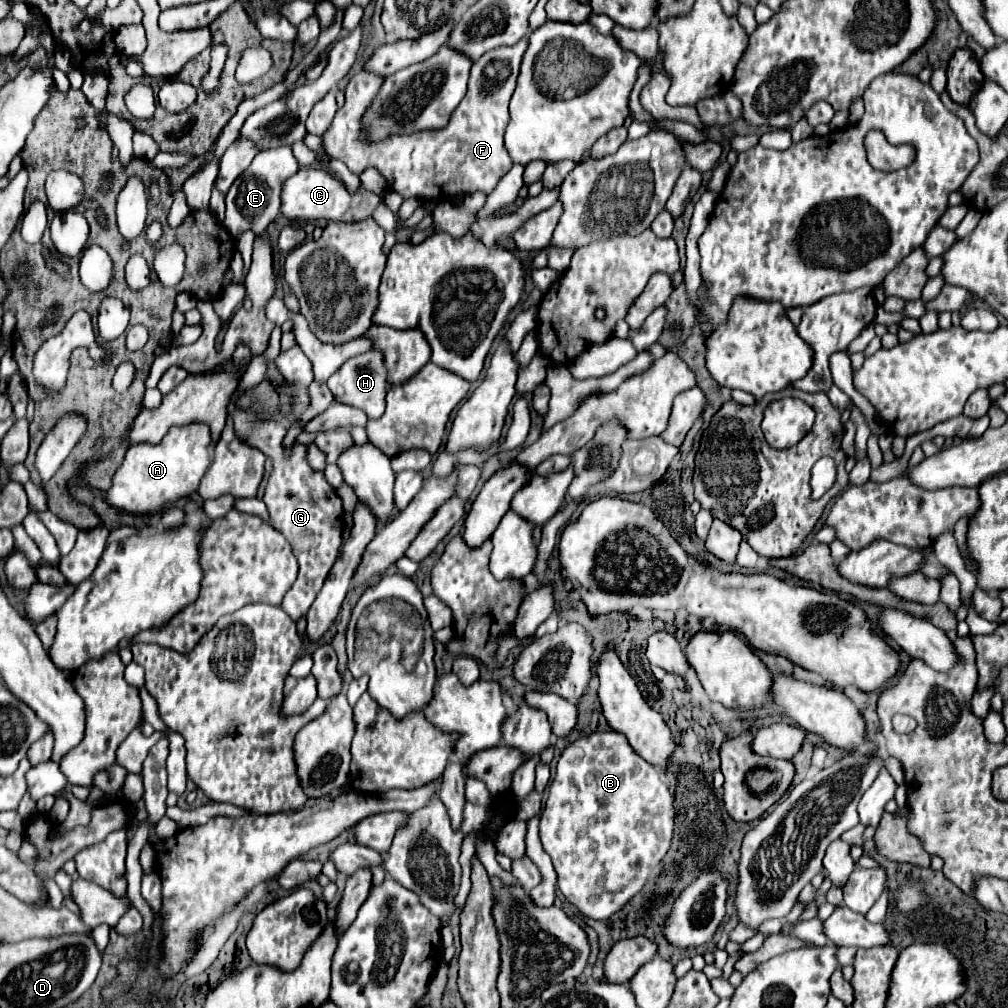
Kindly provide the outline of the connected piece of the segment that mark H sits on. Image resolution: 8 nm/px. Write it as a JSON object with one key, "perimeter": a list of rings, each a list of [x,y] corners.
{"perimeter":[[[367,351],[357,357],[351,357],[341,365],[339,371],[335,371],[327,379],[327,387],[333,393],[333,399],[337,403],[357,407],[367,413],[369,419],[379,419],[385,411],[385,395],[387,395],[387,371],[383,365],[383,355],[379,351]]]}

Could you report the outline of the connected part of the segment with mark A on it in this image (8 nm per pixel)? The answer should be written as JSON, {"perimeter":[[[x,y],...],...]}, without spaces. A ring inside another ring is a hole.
{"perimeter":[[[191,423],[185,427],[173,427],[163,443],[159,445],[135,445],[125,453],[121,467],[113,475],[111,489],[105,491],[103,499],[109,507],[129,513],[145,515],[159,511],[175,501],[189,497],[197,491],[201,477],[211,465],[209,455],[211,433],[205,423]]]}

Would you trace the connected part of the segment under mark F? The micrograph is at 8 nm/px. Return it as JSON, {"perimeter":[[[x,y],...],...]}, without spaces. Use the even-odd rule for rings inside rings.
{"perimeter":[[[523,37],[515,47],[497,47],[495,51],[489,51],[473,63],[471,67],[471,77],[469,77],[469,89],[465,99],[459,103],[459,107],[453,111],[449,125],[445,129],[433,129],[433,131],[417,131],[411,135],[391,135],[385,141],[379,143],[365,143],[359,135],[361,131],[361,115],[369,107],[369,103],[375,97],[375,91],[379,91],[383,77],[359,71],[357,75],[351,77],[347,89],[345,89],[345,105],[337,111],[331,127],[321,135],[321,143],[325,153],[331,157],[343,161],[351,173],[363,173],[367,167],[375,167],[387,181],[387,189],[399,193],[403,199],[409,197],[419,197],[421,201],[429,203],[441,203],[441,201],[451,201],[457,195],[467,195],[475,191],[491,193],[495,189],[495,183],[513,167],[513,161],[503,145],[503,133],[509,123],[509,99],[515,91],[515,81],[519,75],[519,63],[521,57],[527,49],[527,37]]]}

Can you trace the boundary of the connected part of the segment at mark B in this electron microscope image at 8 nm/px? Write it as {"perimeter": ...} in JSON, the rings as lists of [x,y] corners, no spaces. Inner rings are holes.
{"perimeter":[[[617,731],[591,733],[573,741],[557,763],[557,775],[549,787],[549,797],[541,813],[539,835],[549,853],[559,889],[585,917],[607,919],[617,913],[647,883],[649,875],[663,861],[673,837],[675,807],[659,769],[647,763]]]}

